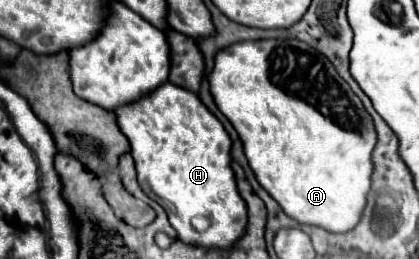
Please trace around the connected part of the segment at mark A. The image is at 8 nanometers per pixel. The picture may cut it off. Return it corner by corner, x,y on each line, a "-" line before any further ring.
259,39
259,41
247,41
247,43
233,43
233,47
225,47
215,55
215,65
213,65
211,73
207,75
207,81
209,81
209,91
215,99
215,105
235,127
235,131
243,143
243,151
249,161
249,167
253,169
257,181
283,207
283,211
289,217
293,217
299,223
317,225
327,231
333,231
333,233
345,233
359,223
361,213
367,203
367,193
371,189
371,173
373,173
371,153
377,143
377,133
373,129
373,121
371,121
369,113
365,111
363,103
351,91
351,87
339,77
339,73
335,71
335,67
329,63
329,59
325,55
319,55
317,49
313,49
311,45
301,43
297,39

